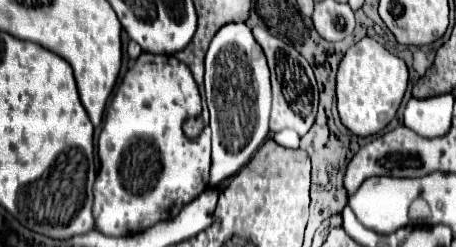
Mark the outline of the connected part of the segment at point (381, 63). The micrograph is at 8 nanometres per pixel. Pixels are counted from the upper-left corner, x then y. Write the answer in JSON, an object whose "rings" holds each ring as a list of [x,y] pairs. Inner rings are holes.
{"rings":[[[363,37],[345,53],[337,71],[337,109],[343,125],[359,137],[369,137],[379,133],[395,117],[403,101],[407,81],[409,81],[409,71],[405,61],[391,55],[375,39]]]}

